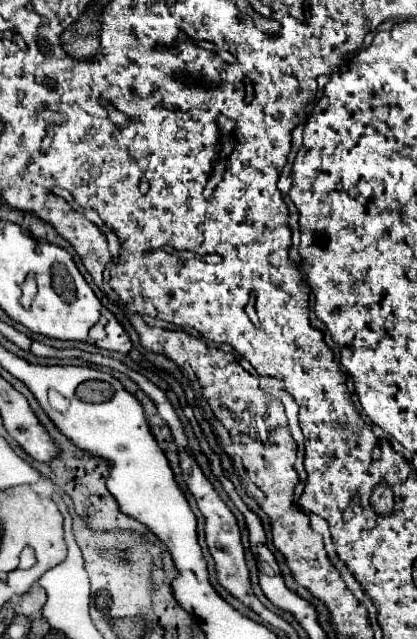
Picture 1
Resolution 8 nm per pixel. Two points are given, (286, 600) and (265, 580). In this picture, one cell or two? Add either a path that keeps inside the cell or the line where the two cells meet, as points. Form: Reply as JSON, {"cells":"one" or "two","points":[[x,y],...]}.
{"cells":"one","points":[[274,593]]}

